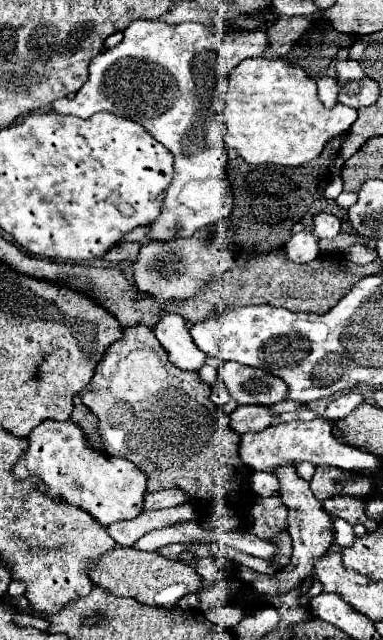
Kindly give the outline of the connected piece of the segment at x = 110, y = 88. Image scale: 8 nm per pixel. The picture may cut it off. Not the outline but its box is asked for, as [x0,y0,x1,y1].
[51,21,269,241]

